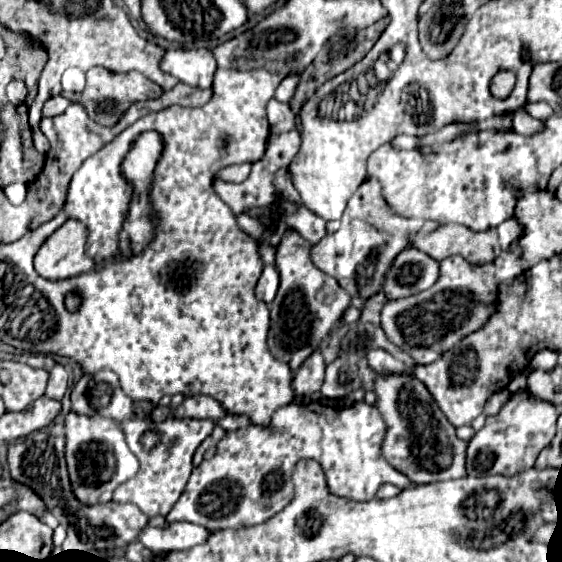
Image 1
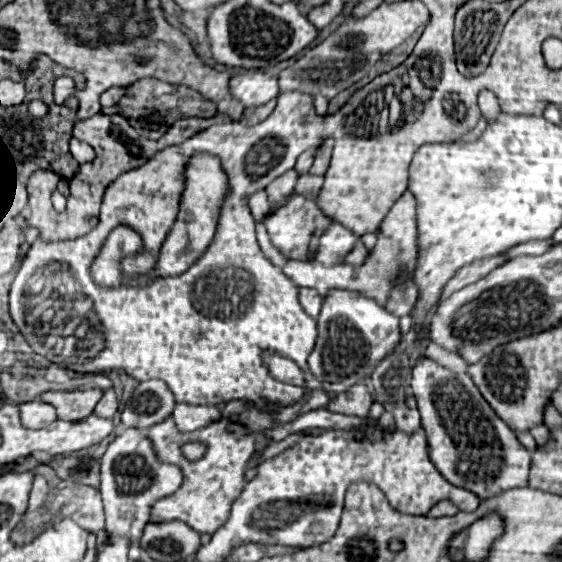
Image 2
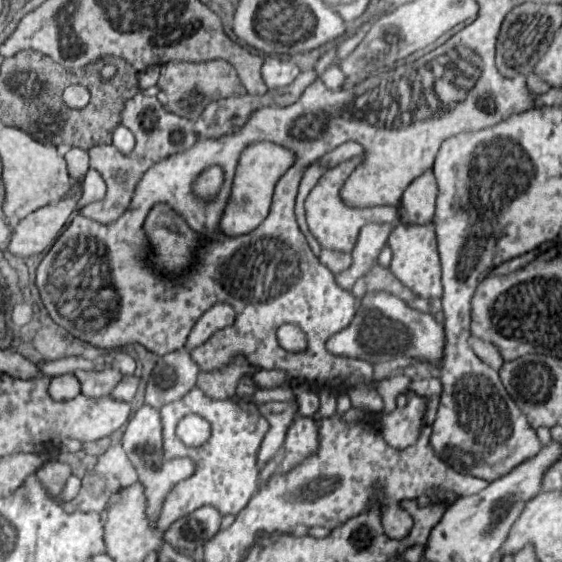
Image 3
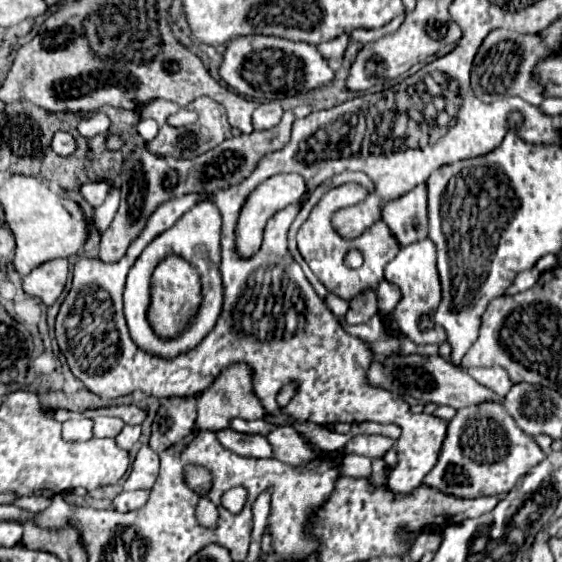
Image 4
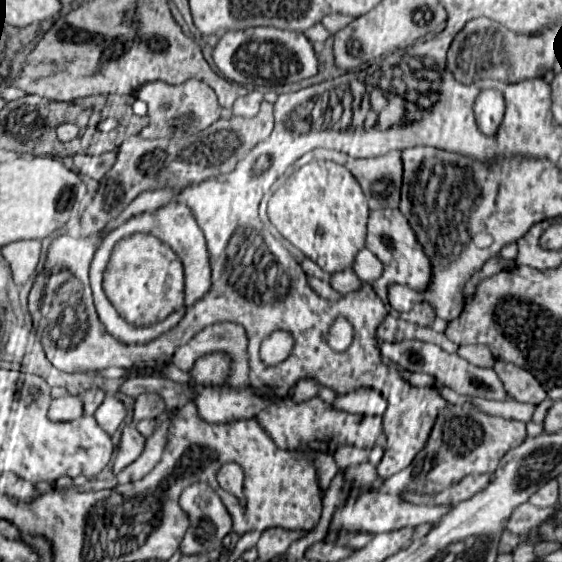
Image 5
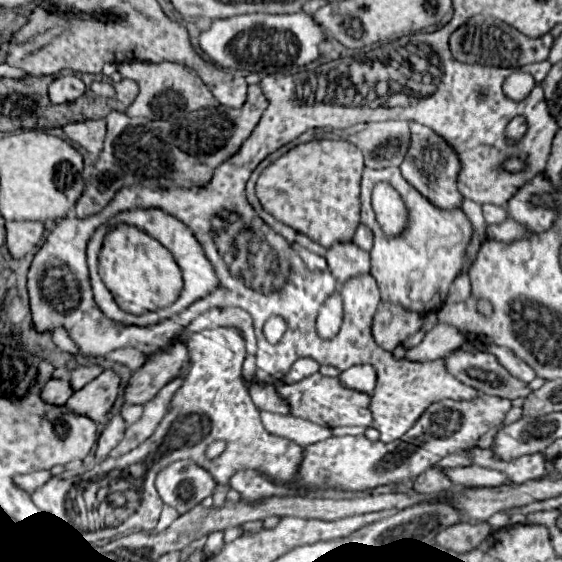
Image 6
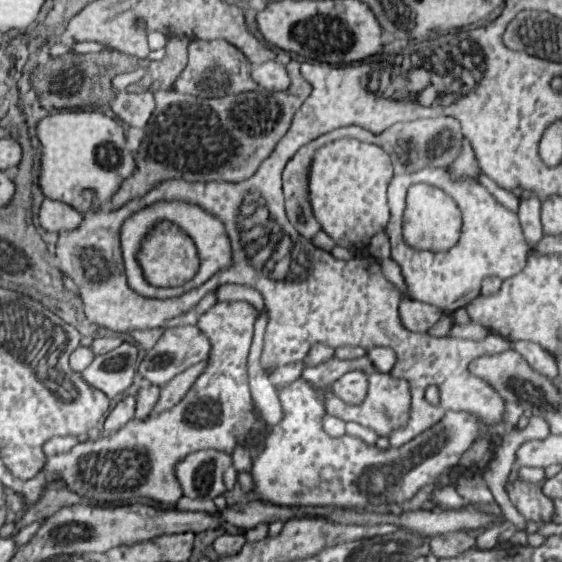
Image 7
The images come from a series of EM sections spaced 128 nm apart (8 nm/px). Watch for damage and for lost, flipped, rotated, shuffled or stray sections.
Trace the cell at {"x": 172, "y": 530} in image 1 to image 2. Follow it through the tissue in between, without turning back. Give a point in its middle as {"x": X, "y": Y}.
{"x": 251, "y": 553}

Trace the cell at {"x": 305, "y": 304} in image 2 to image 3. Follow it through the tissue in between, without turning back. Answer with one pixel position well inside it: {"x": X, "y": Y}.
{"x": 373, "y": 237}

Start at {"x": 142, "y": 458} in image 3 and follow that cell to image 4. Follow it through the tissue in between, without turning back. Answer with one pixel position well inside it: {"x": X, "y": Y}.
{"x": 145, "y": 474}

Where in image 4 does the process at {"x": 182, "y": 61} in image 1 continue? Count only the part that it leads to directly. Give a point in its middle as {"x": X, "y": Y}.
{"x": 269, "y": 114}

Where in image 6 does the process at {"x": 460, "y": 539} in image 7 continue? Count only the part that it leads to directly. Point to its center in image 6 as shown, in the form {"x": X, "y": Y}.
{"x": 465, "y": 536}

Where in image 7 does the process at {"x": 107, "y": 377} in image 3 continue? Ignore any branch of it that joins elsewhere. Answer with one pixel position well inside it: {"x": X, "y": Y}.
{"x": 102, "y": 345}

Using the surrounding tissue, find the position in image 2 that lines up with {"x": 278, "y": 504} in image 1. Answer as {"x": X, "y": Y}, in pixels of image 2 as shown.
{"x": 332, "y": 524}

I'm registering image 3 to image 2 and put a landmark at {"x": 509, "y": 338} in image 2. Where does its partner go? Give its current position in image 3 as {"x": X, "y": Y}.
{"x": 536, "y": 343}

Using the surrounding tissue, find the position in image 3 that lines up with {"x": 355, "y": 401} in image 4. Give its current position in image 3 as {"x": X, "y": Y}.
{"x": 353, "y": 361}

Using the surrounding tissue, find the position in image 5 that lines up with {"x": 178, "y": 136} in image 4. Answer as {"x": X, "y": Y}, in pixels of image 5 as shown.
{"x": 165, "y": 118}

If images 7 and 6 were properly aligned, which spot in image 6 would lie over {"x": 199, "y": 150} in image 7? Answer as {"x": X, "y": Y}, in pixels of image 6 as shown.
{"x": 164, "y": 171}

